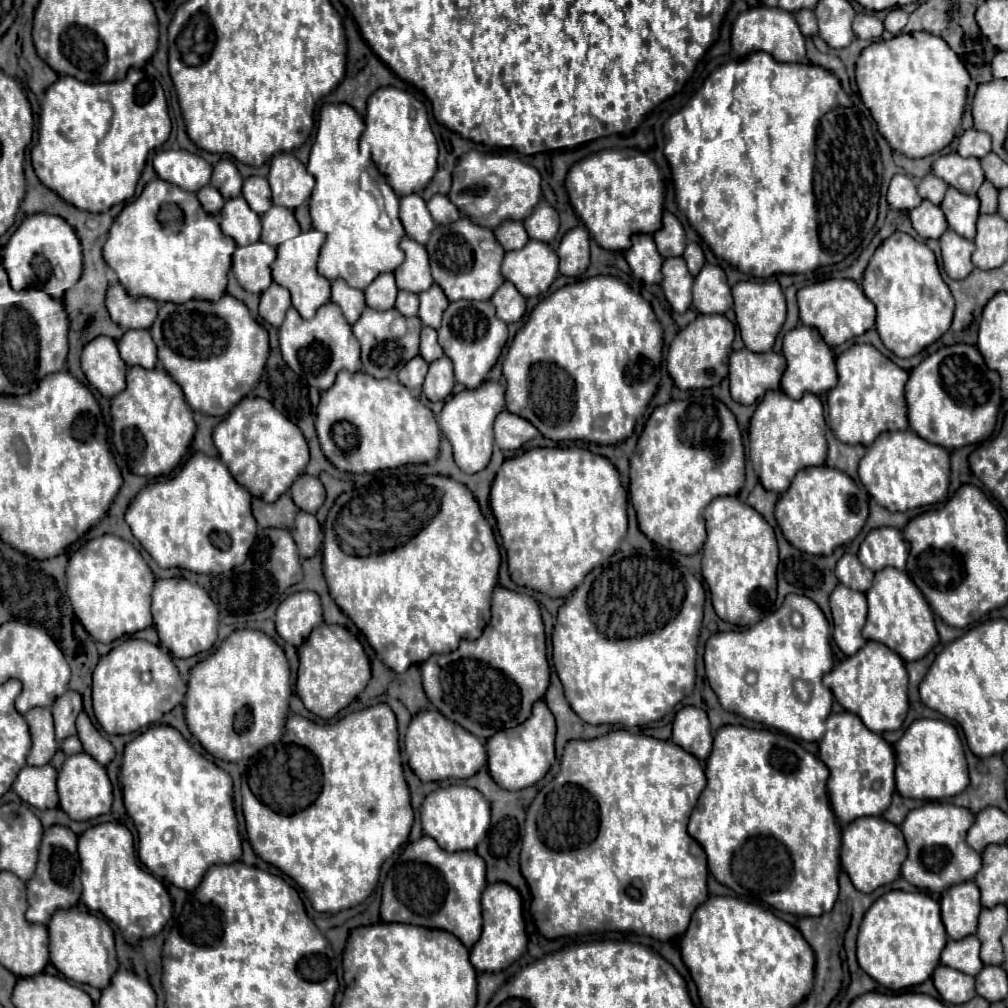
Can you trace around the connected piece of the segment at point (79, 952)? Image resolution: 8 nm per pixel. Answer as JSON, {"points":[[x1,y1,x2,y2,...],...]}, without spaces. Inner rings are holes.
{"points":[[58,910,48,922,50,934,50,960,56,970,76,984,88,984,98,990,110,984,112,974,118,970,116,950,114,950,114,932,102,916,72,910]]}

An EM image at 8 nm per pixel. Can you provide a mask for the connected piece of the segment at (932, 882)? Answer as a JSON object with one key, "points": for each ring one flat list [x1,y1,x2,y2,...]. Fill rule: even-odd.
{"points":[[928,802,922,808,910,810,902,824,908,846,908,856,902,864,902,876,912,886,934,894,940,894,954,884,974,880,978,868,982,868,982,858,966,844,966,832,972,822,974,816,970,816,970,810,948,802]]}

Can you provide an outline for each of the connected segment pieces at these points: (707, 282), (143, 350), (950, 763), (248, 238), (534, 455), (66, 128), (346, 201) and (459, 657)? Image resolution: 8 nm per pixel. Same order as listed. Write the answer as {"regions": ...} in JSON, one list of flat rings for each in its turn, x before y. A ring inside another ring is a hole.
{"regions":[[[704,264,702,272,694,278,692,298,692,308,698,314,724,314,732,308,730,286,724,270,720,266]],[[128,330,118,340,118,350,128,366,154,368,156,366,156,344,148,330]],[[916,720,894,744,896,752,896,788,900,796,914,800,942,800,960,794,968,784,968,766,964,748,954,724,944,720]],[[244,198,228,200,220,212,220,228,226,236,234,238,238,246,254,244,260,240,260,218,250,210]],[[534,448,522,456,504,460,490,492,490,508,508,554,508,574,514,584,532,588,550,598,566,598,588,572,602,566,626,536,624,488,614,464,584,448]],[[130,68,124,80,110,84,86,84,72,76,60,76,44,94,38,144,30,150,34,174,62,200,86,212,106,212,134,196,138,178,150,150,160,148,170,134,170,116,160,82,144,70]],[[326,104,320,112,320,124,316,132,316,142,310,152,308,172,316,180,316,188,310,198,310,214,312,224,320,232,326,234,326,244,320,252,318,272,332,280,346,280,348,286,364,290,378,274,394,272,398,264,404,260,404,252,400,250,400,240,405,235,399,219,400,202,391,187,383,187,376,182,380,192,380,200,374,200,370,192,360,188,360,174,371,165,371,160,360,156,360,136,364,132,364,120,356,114,356,110,348,104],[386,212,390,218,390,228,380,230,378,220,380,214]],[[496,586,492,594,492,616,482,636,474,642,464,640,460,648,450,654,430,656,430,660,420,664,420,672,424,692,432,706,440,710,450,722,460,724,480,740,488,740,500,730,508,730,526,722,530,718,532,704,544,698,550,686,550,664,546,656,546,636,538,602,532,596]]]}

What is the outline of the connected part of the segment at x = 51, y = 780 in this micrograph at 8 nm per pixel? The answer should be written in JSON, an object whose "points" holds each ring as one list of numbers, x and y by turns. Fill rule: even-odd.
{"points":[[46,764,46,768,24,766,12,786,22,802,46,810,58,806,58,788,56,788,56,770]]}

